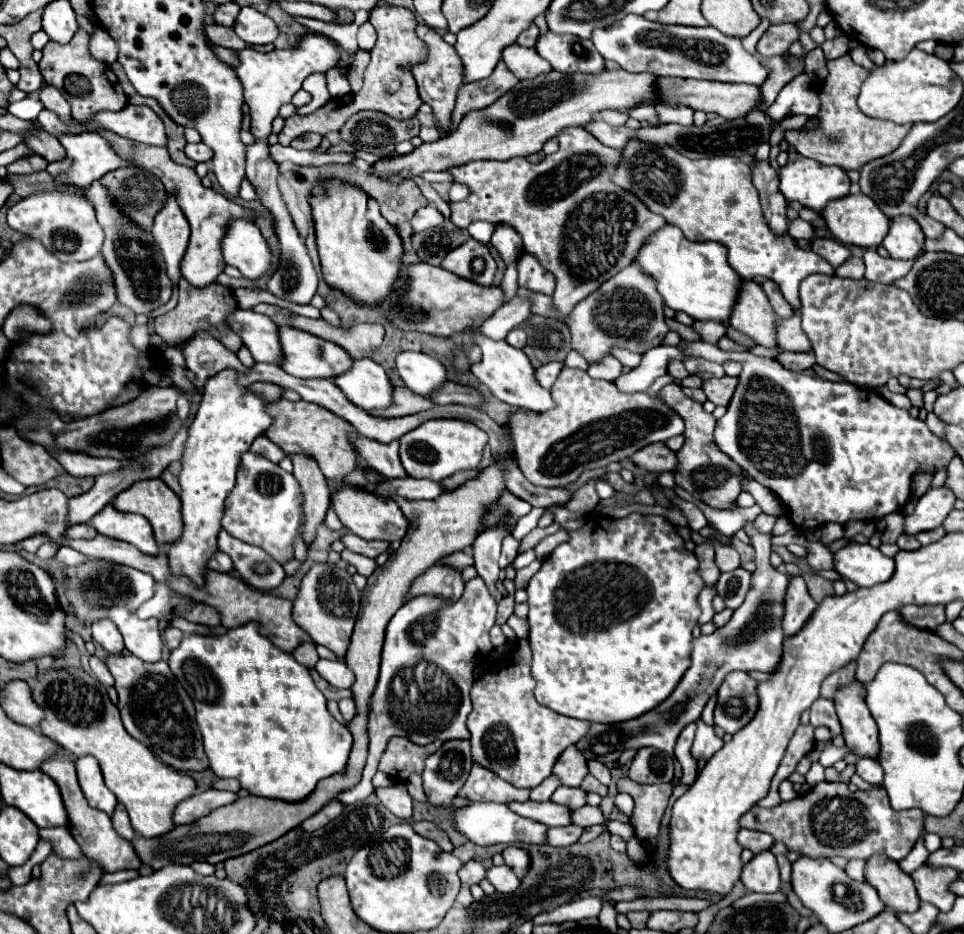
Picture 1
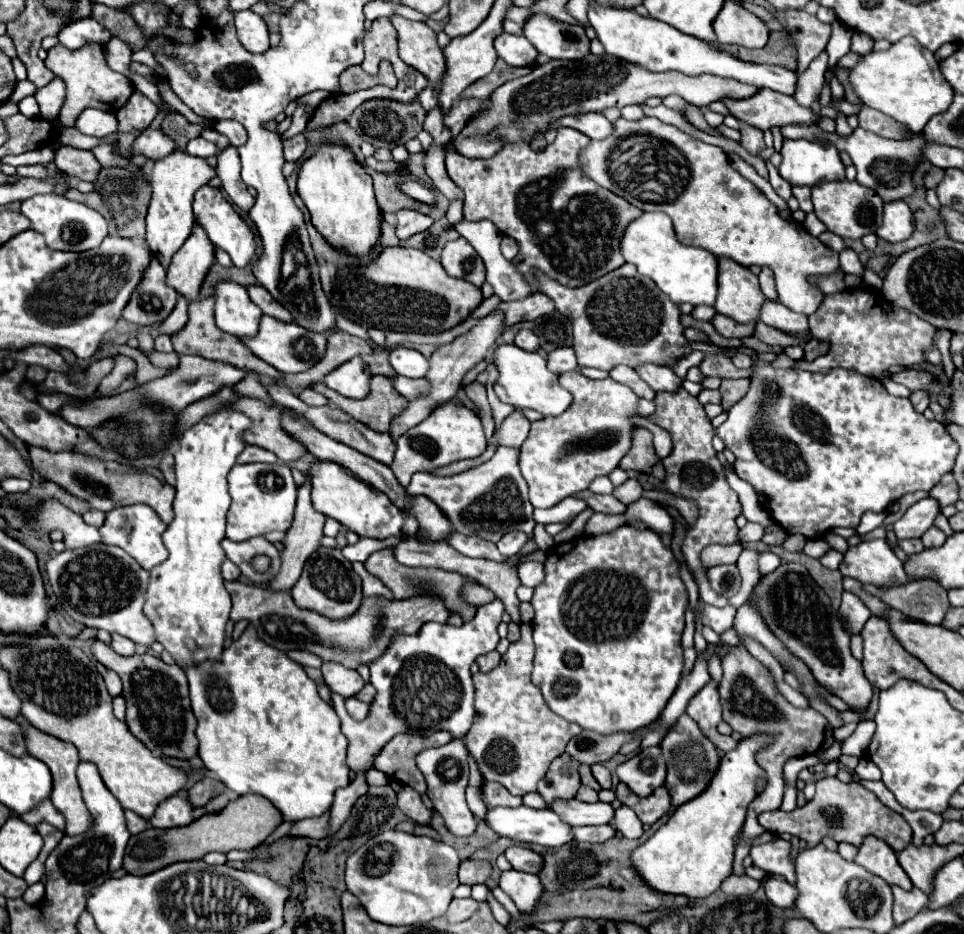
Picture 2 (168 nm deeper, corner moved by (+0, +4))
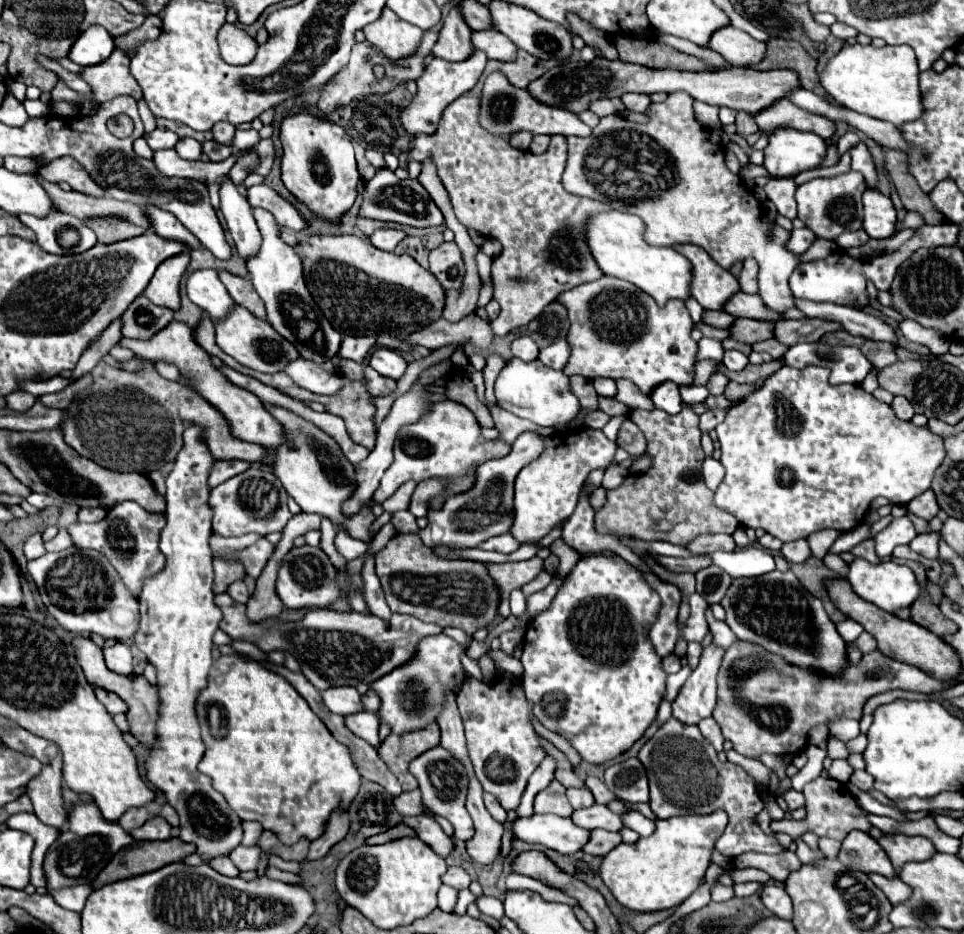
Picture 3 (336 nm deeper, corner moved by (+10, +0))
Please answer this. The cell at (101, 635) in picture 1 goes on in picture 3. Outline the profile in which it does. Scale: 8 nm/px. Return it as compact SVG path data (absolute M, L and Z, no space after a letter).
M116 642L110 648L104 648L104 660L106 660L106 666L120 676L132 676L134 672L130 648L122 642Z

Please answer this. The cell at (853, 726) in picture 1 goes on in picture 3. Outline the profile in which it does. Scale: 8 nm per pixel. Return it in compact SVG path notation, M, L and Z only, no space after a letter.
M774 570L758 578L734 578L720 604L726 610L724 622L740 640L760 644L794 666L834 674L842 670L848 660L846 642L828 618L822 602L806 592L790 570Z

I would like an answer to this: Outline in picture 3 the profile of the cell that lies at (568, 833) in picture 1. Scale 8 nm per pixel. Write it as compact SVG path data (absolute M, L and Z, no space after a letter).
M594 830L590 842L582 848L586 854L594 854L594 856L604 856L608 854L614 846L618 846L622 842L622 836L618 832L606 832L606 830Z

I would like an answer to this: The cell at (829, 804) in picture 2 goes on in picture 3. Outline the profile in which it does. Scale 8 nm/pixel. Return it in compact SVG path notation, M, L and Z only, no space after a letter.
M820 776L818 780L808 782L802 792L806 796L806 814L808 814L806 820L802 820L802 822L796 822L796 820L772 822L770 828L774 832L786 832L786 834L790 834L796 840L804 832L810 830L816 836L828 836L828 838L834 838L834 840L844 840L850 830L862 830L862 832L868 832L870 830L870 822L866 820L866 812L858 806L858 802L848 792L848 788L844 784L840 784L838 780L822 778Z

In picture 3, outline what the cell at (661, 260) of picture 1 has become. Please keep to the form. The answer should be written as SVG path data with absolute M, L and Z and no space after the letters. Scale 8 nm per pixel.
M598 212L586 220L586 244L594 254L594 262L606 276L624 278L650 294L658 304L666 304L670 298L686 300L690 296L690 278L692 266L684 260L682 254L674 252L674 248L658 248L648 244L642 238L644 222L628 212Z

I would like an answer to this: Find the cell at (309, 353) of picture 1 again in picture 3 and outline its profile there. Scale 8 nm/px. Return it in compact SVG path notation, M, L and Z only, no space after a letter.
M234 304L224 318L212 318L212 322L216 330L216 344L226 354L236 358L240 364L256 372L268 372L268 374L282 372L286 362L298 358L298 350L288 340L282 340L282 336L274 332L274 328L268 322L258 320L256 316L252 316L250 312L246 312L246 308L238 304Z

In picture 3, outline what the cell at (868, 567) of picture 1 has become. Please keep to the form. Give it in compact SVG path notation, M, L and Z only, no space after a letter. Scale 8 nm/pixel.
M856 558L852 564L850 564L850 570L848 570L848 576L846 580L852 584L854 592L862 598L862 600L868 600L872 604L876 604L878 608L882 608L884 612L890 612L894 614L896 610L900 608L908 608L914 604L914 600L918 600L918 596L922 594L922 586L920 582L916 580L914 572L908 568L908 566L900 566L900 564L894 564L892 560L886 560L878 566L862 560L862 558Z

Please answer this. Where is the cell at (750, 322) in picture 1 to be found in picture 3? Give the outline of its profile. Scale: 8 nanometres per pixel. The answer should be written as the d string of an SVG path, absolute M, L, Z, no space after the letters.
M676 244L674 250L690 260L690 296L696 298L706 310L722 310L724 302L740 290L738 280L728 270L722 270L702 248L692 244Z

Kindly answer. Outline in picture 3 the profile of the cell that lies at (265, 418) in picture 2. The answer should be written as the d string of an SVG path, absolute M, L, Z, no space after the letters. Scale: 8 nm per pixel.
M106 362L96 364L92 370L92 384L76 394L72 404L66 408L62 434L70 448L94 460L102 468L148 476L176 460L176 454L184 444L182 432L194 424L202 426L202 440L206 440L214 460L258 462L266 452L258 444L236 440L230 434L230 426L224 416L220 416L214 406L182 382L164 380L156 368L124 372L108 366Z

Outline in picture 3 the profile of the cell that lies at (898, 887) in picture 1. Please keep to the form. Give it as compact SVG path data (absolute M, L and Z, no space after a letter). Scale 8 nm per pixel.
M860 830L850 832L842 840L842 848L838 852L838 860L854 870L862 870L866 874L878 872L882 876L896 876L886 852L876 844L876 840Z

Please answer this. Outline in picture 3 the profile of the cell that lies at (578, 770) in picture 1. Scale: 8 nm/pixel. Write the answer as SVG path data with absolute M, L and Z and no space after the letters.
M554 780L546 790L542 790L534 800L536 814L556 814L556 816L572 816L574 808L566 798L566 788Z

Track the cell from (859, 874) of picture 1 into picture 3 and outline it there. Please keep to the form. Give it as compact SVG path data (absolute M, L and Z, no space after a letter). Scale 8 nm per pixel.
M822 836L822 838L818 838L818 848L826 854L826 858L836 858L836 854L840 850L840 842Z

